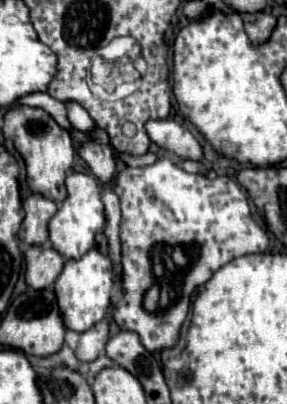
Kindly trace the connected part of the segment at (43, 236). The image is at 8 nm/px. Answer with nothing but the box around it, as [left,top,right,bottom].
[19,195,57,245]

